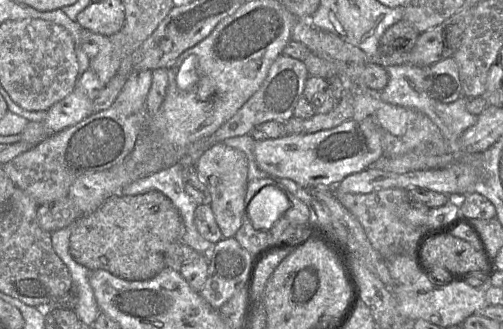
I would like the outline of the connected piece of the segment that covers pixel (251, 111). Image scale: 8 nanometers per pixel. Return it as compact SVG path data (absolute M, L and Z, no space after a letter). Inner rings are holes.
M279 55L270 66L267 76L259 89L243 104L243 106L213 134L187 146L185 154L205 150L211 144L223 142L227 138L249 134L258 124L267 121L285 122L293 116L294 107L303 94L304 85L309 77L303 61Z

